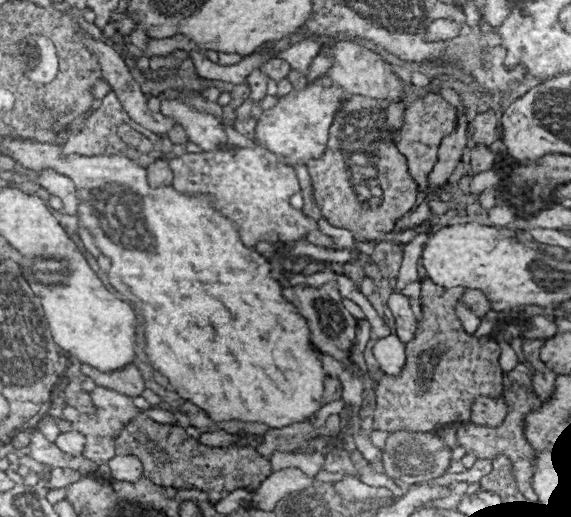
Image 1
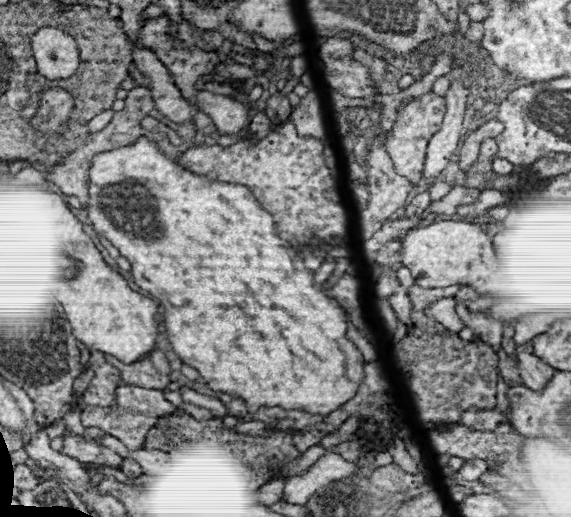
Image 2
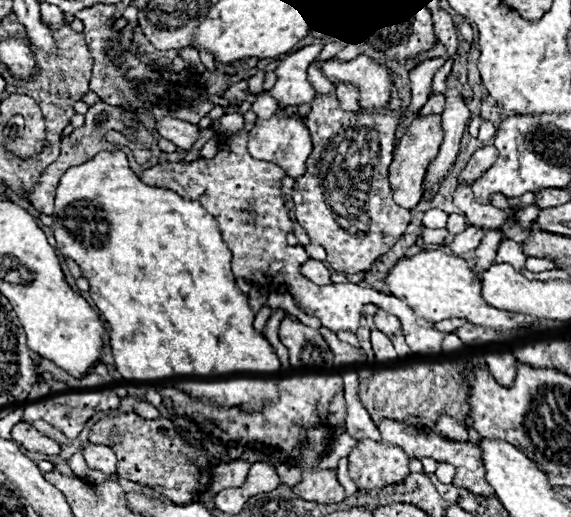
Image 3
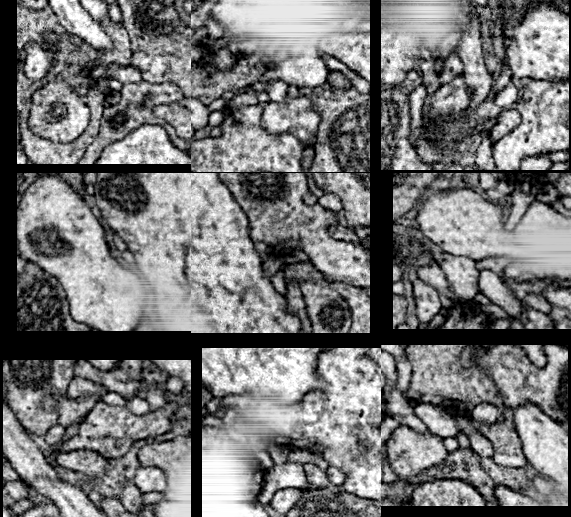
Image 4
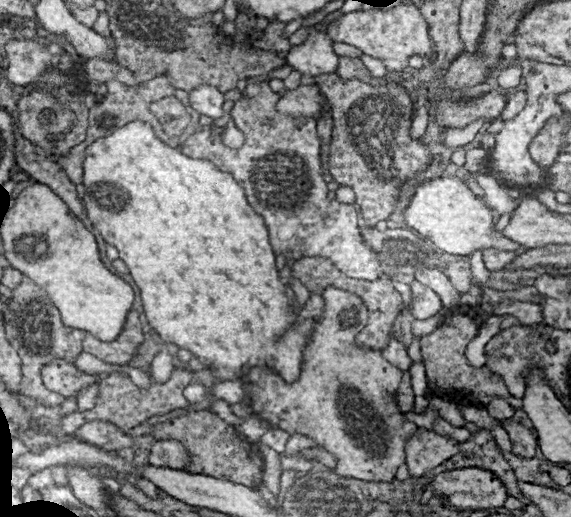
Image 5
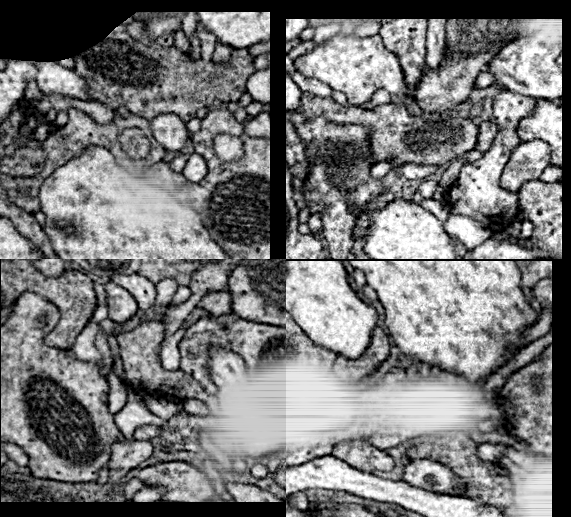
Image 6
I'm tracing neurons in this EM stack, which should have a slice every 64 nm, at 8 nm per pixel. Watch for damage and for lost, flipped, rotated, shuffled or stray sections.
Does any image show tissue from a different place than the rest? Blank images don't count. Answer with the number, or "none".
none

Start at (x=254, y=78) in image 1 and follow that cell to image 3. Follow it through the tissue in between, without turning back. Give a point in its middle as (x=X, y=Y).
(x=256, y=84)

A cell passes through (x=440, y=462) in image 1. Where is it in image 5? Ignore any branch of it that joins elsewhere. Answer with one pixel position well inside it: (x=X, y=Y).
(x=428, y=449)

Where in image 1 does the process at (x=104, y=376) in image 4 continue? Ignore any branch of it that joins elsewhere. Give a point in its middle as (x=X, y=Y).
(x=129, y=382)

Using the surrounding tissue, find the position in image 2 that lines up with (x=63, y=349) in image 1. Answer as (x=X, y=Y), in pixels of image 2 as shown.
(x=86, y=346)

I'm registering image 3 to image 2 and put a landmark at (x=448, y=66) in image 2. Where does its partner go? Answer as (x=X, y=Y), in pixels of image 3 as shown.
(x=443, y=89)

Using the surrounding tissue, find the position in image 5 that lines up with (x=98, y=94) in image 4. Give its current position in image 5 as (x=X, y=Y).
(x=84, y=96)

